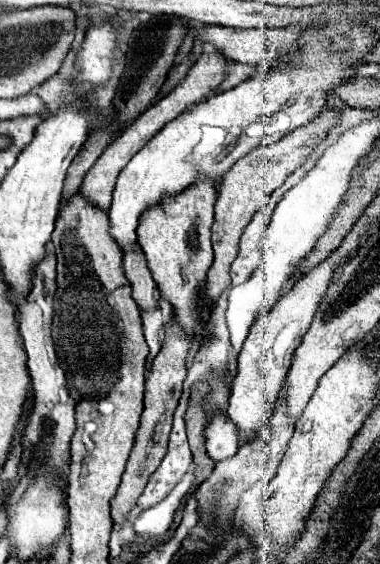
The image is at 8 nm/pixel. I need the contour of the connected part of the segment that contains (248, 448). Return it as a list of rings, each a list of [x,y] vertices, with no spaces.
[[[287,384],[281,386],[277,404],[275,404],[275,412],[271,414],[273,418],[269,418],[263,428],[263,434],[259,434],[257,438],[253,438],[251,442],[245,442],[239,452],[235,456],[231,456],[229,460],[217,462],[215,470],[211,472],[211,476],[199,486],[199,494],[197,494],[197,502],[201,506],[201,520],[205,524],[211,524],[211,516],[205,514],[205,510],[209,510],[211,514],[215,514],[219,518],[219,522],[229,522],[229,516],[235,512],[239,498],[245,490],[249,490],[251,486],[255,486],[257,482],[271,482],[275,476],[275,470],[287,450],[287,442],[293,434],[293,424],[291,418],[287,416]]]

